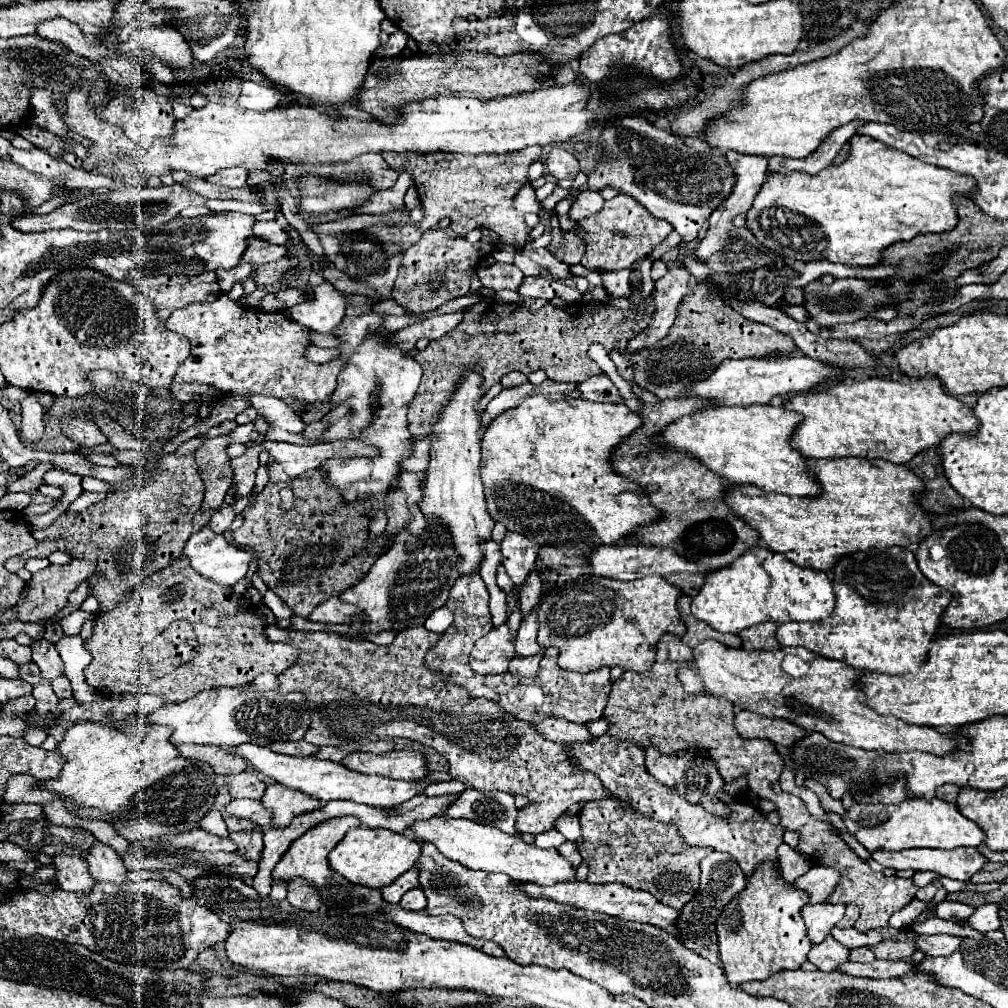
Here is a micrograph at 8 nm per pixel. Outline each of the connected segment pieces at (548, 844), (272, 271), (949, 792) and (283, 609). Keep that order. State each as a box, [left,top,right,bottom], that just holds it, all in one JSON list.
[[535,830,565,848],[253,256,299,284],[935,784,959,802],[265,592,293,618]]

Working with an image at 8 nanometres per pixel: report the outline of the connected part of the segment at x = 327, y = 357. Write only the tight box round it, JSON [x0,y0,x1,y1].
[304,344,339,364]

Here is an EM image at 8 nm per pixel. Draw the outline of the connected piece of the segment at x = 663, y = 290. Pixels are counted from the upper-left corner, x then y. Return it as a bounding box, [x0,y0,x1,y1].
[631,270,689,350]

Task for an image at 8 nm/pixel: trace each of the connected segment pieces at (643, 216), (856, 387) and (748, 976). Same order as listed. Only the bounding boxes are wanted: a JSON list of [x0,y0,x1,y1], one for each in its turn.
[[571,194,673,270],[785,378,977,464],[717,862,811,986]]

